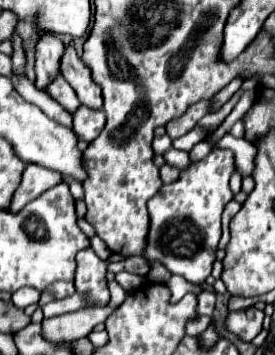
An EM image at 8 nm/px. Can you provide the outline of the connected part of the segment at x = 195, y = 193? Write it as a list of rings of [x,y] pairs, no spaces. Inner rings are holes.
[[[212,150],[210,156],[180,172],[176,182],[162,186],[160,192],[148,200],[150,234],[144,256],[162,262],[172,274],[180,274],[194,284],[204,284],[212,272],[218,240],[222,236],[222,210],[232,200],[228,186],[232,170],[232,150]]]

